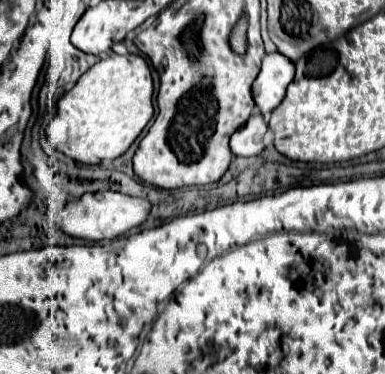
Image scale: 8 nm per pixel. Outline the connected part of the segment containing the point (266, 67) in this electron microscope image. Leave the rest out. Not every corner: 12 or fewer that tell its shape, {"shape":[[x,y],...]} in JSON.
{"shape":[[269,53],[251,85],[259,111],[267,117],[285,95],[295,65]]}

